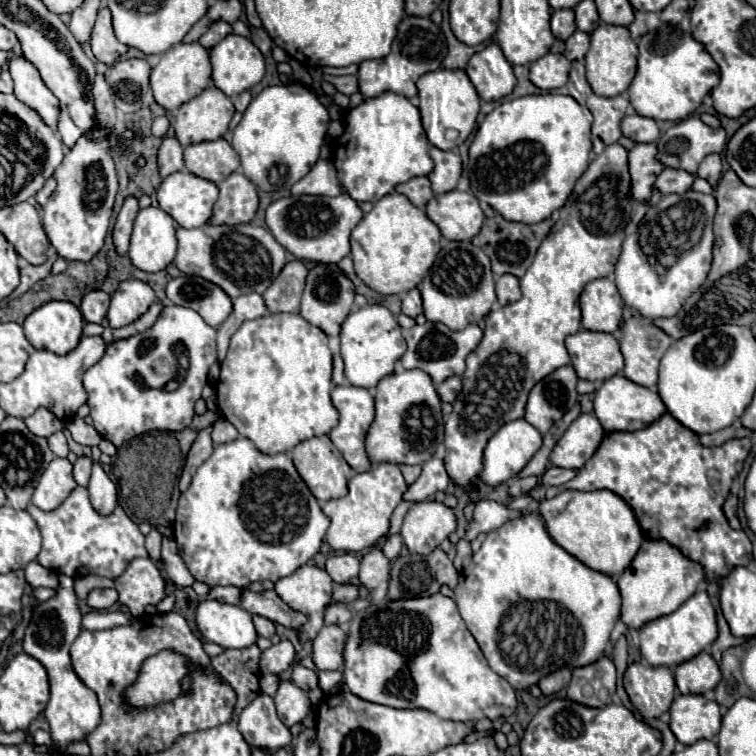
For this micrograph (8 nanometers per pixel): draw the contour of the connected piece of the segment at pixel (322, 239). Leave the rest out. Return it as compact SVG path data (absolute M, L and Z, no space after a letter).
M341 194L337 198L289 196L267 208L267 226L277 242L281 242L299 260L325 264L337 264L349 254L349 236L361 218L363 212L349 194Z

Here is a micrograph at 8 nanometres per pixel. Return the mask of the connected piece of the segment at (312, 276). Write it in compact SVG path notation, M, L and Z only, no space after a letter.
M315 266L307 274L307 284L305 284L305 290L301 296L301 316L309 324L321 328L327 336L339 336L341 324L343 324L345 316L351 312L353 298L355 298L355 288L347 276L333 276L329 272L325 272L323 266Z

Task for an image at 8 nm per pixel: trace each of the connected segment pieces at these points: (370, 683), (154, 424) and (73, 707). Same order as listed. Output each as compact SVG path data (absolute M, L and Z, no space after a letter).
M443 594L417 600L381 602L377 606L367 606L361 612L353 612L353 620L347 626L347 636L349 638L345 646L343 680L347 688L363 700L393 708L425 708L445 720L455 720L455 722L481 720L483 702L485 702L485 718L491 720L497 720L501 716L511 716L515 712L517 706L515 690L505 678L497 676L489 668L479 644L465 626L457 610L457 604Z
M165 304L159 320L143 334L113 342L107 346L103 358L85 372L83 388L87 392L89 416L93 418L95 430L111 440L115 446L129 442L131 438L149 430L183 430L191 424L195 412L193 404L201 398L201 390L207 384L207 372L217 360L215 350L215 328L191 308Z
M61 576L57 596L39 604L33 610L33 618L25 630L25 640L23 640L23 650L35 660L39 660L49 674L51 698L45 708L45 718L49 722L49 734L53 746L59 748L61 752L65 752L65 748L71 742L85 740L101 722L101 708L97 694L79 680L69 658L69 648L81 632L81 612L77 604L79 600L73 590L73 580L69 576Z

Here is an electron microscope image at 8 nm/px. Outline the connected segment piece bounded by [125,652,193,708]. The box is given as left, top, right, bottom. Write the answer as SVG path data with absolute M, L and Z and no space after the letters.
M159 652L145 660L141 668L143 676L137 678L137 686L133 684L131 690L125 692L125 698L137 708L169 702L179 694L181 678L191 668L193 666L187 660L181 660L175 652Z

